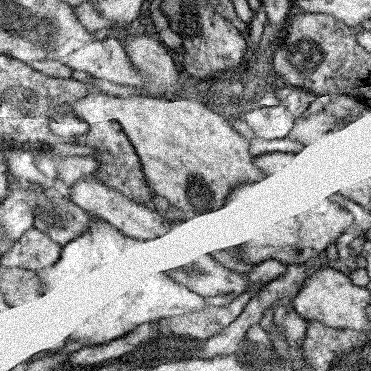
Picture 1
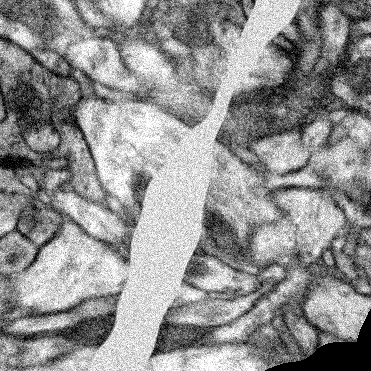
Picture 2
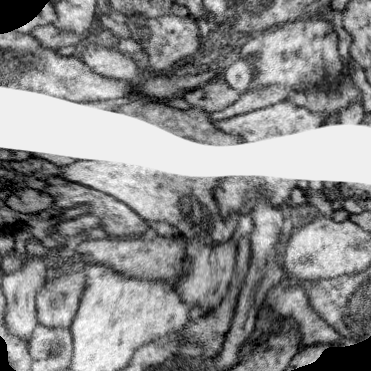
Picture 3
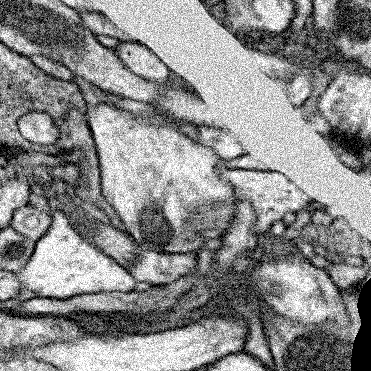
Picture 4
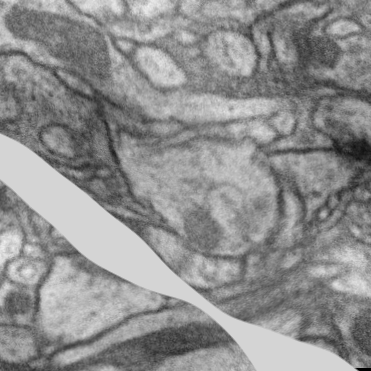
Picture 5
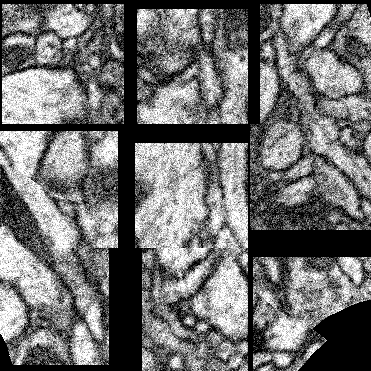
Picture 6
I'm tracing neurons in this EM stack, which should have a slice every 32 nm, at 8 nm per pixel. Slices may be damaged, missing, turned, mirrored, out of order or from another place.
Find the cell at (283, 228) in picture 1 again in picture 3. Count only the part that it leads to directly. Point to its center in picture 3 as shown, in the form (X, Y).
(280, 130)

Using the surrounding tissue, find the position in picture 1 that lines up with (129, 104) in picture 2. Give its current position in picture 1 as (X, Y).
(146, 102)

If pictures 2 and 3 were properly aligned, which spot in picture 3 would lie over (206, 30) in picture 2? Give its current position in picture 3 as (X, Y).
(145, 27)

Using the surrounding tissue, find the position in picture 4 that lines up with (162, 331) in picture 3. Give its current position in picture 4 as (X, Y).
(109, 290)

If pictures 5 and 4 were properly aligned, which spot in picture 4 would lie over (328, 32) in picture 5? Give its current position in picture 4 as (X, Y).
(369, 2)

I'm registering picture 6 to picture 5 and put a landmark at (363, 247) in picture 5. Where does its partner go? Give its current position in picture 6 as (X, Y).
(159, 370)

